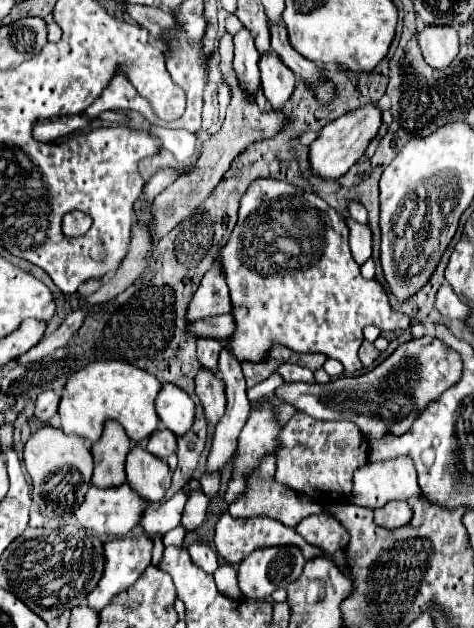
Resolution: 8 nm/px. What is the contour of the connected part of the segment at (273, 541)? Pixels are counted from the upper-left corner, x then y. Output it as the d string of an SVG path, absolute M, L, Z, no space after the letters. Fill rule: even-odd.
M224 513L220 517L220 521L216 523L216 537L214 537L214 543L216 543L216 551L218 555L228 561L230 565L238 565L248 553L256 551L256 549L262 549L262 547L282 547L282 545L292 545L292 547L298 547L302 549L302 555L306 561L310 559L316 559L316 557L324 557L324 559L330 559L344 575L348 575L348 567L346 567L346 561L340 559L336 553L326 553L310 543L306 543L294 529L278 523L278 521L270 521L268 517L254 517L254 519L246 519L246 521L238 521L234 519L230 513Z

